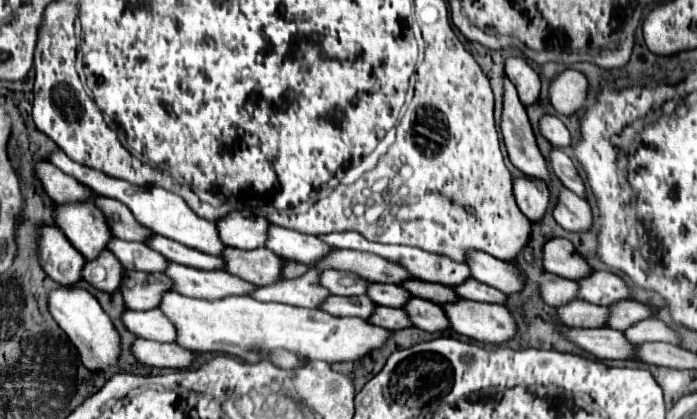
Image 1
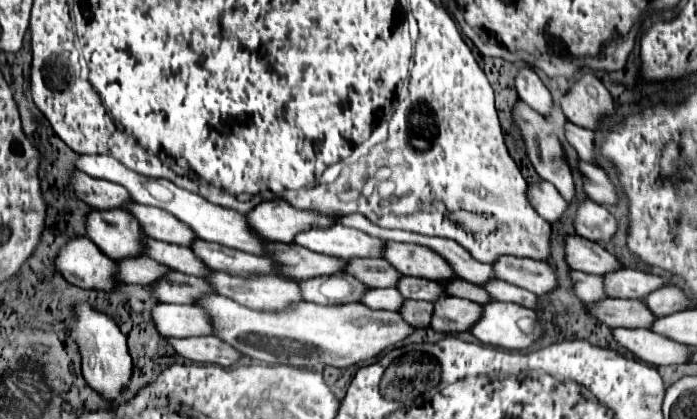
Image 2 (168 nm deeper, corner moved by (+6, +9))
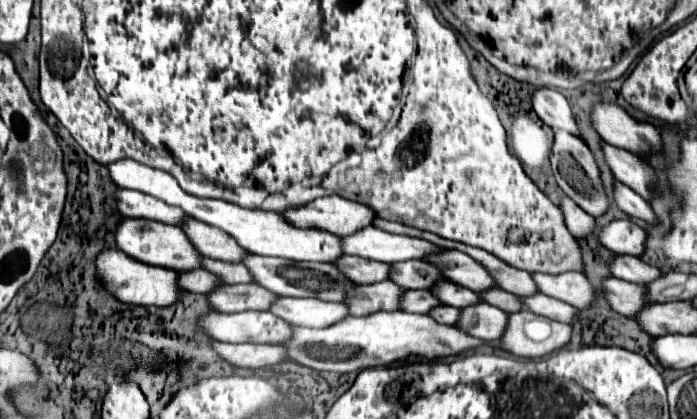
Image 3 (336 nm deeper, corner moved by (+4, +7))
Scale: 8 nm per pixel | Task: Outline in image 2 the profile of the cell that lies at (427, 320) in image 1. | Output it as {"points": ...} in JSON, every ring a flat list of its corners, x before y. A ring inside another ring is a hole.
{"points":[[443,295,433,301,431,329,439,333,461,333,467,331,477,317,481,317,481,307,477,303]]}

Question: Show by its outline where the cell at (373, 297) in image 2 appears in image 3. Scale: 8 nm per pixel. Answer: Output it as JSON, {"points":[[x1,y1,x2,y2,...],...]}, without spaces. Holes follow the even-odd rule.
{"points":[[407,291,403,295,401,307,411,313,429,313,431,309,439,307,441,301,431,291]]}

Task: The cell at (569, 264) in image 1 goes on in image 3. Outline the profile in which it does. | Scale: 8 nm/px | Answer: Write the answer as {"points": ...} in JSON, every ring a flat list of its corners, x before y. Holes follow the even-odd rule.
{"points":[[617,255,613,261,611,261,611,273,613,277,617,279,623,279,623,281,631,281,631,283,651,283,655,279,659,279,663,273,661,269,645,263,643,259,639,257,627,257,627,255]]}

